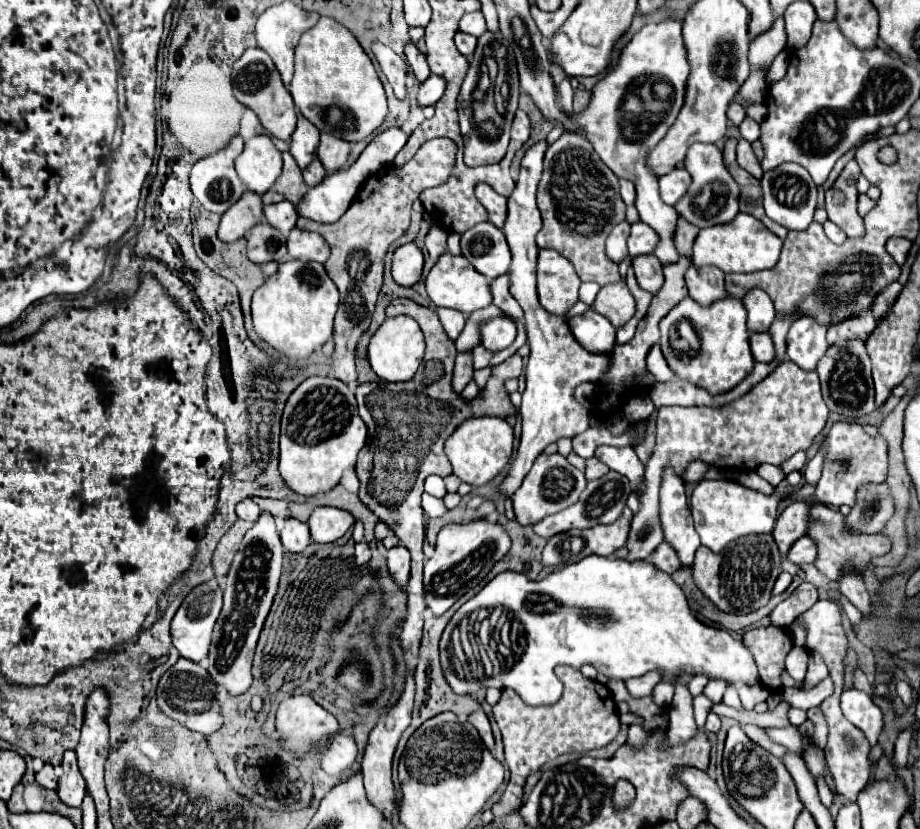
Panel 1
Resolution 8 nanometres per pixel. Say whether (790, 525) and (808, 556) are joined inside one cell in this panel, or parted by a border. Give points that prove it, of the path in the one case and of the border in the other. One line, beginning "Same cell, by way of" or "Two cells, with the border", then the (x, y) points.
Two cells, with the border (784, 557), (785, 554), (788, 552), (788, 549), (790, 549), (790, 547), (798, 539), (800, 539), (800, 537), (806, 536)

